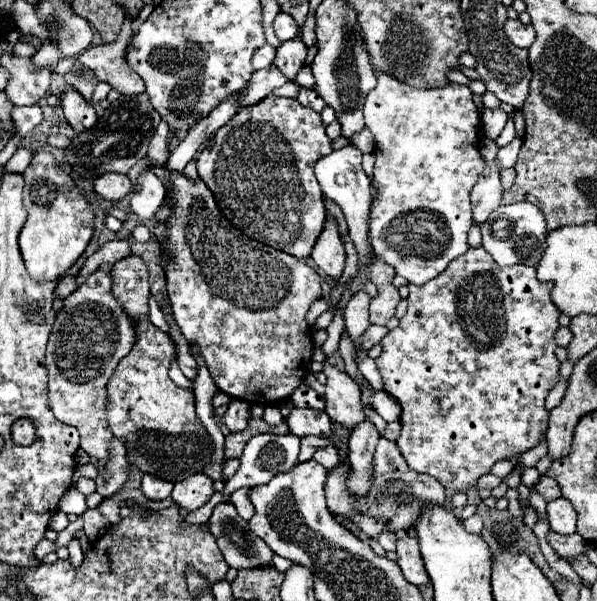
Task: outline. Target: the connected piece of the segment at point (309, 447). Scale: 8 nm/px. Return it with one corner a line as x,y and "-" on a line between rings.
302,437
298,463
308,461
308,459
314,455
314,451
316,451
318,447
324,447
324,445
330,445
330,439
322,439
322,437

